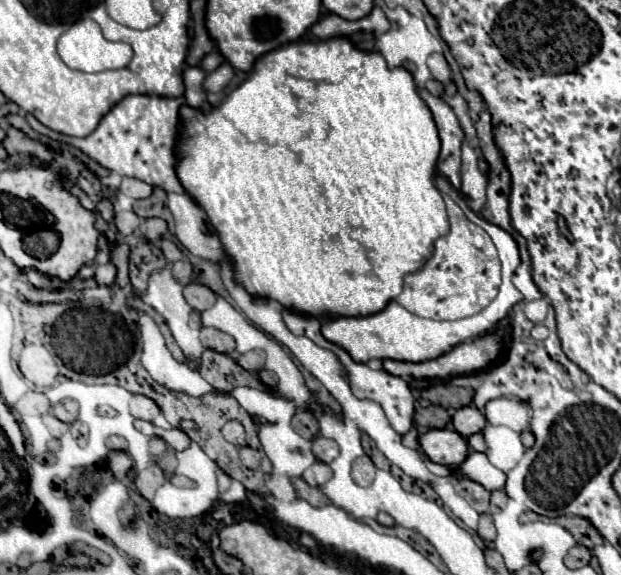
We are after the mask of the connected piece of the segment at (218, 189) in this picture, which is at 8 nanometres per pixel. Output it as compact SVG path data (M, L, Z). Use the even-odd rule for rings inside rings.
M333 36L323 42L295 40L277 50L259 56L253 64L251 76L231 90L215 108L191 108L181 106L177 128L177 176L183 188L205 210L207 222L221 240L223 254L233 272L235 284L245 288L255 298L277 300L283 308L311 318L337 318L337 316L371 316L381 312L403 290L403 278L419 272L433 256L433 244L437 238L449 232L449 218L443 198L433 184L439 136L429 106L417 92L415 80L403 66L387 68L379 52L359 50L347 36Z

